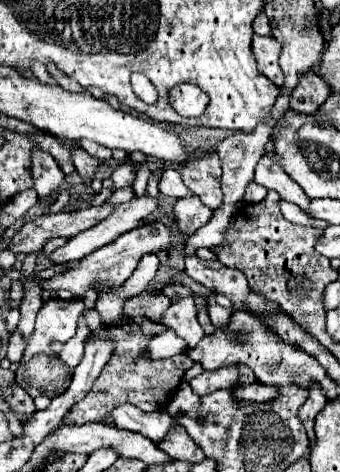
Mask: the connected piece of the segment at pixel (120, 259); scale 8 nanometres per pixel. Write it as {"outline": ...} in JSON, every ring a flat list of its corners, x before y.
{"outline":[[153,222,153,224,143,224,131,232,125,232,121,234,115,242,107,244,105,248,99,248,95,250,93,254,85,256,83,260,79,260,77,264,73,264,67,272,63,274,57,274,49,280,43,280,43,288,47,290,69,290,77,296,81,296,83,292,89,290,89,286,95,282,95,280,101,280,105,282,105,286,109,288,115,288,115,286,121,286,131,274,133,270,137,268,137,262,145,256,145,254,157,254,159,250,165,250,169,248,173,242,185,242,187,236,185,232,177,232,177,228,169,228,167,224,163,222]]}

